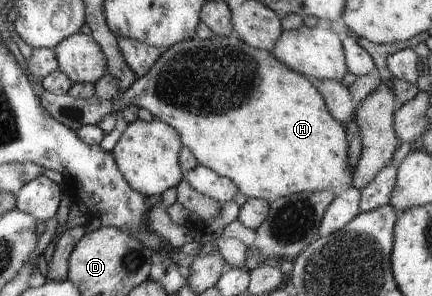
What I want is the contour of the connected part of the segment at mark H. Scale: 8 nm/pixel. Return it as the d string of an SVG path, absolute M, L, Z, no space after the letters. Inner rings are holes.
M215 35L207 40L193 37L163 50L151 70L138 77L128 91L119 93L113 101L99 100L96 96L78 99L47 91L39 99L48 115L73 132L83 125L97 124L111 113L121 113L127 106L143 108L177 131L182 145L193 153L198 165L235 183L247 198L262 198L271 203L298 192L352 186L347 129L331 116L318 89L302 74L277 62L271 52L254 49L234 35Z

